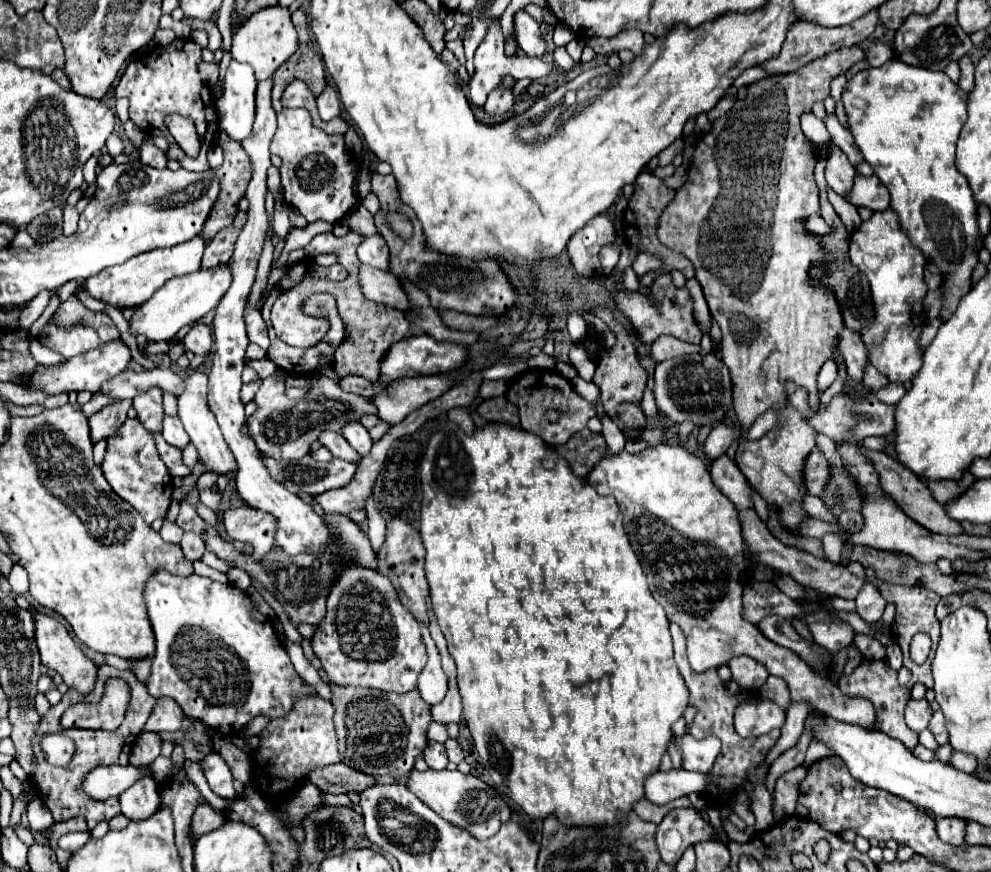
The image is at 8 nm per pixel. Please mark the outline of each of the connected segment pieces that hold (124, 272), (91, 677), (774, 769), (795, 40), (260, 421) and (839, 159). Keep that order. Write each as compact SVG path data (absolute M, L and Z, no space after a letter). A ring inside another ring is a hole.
M195 237L183 245L175 245L169 249L155 249L151 253L141 253L137 257L131 257L123 265L107 267L101 273L97 273L95 277L85 279L81 289L105 305L111 305L117 309L135 307L135 305L147 301L147 297L151 297L151 293L155 289L159 289L165 281L197 271L201 267L203 249L205 249L205 241L201 237Z
M37 611L33 615L33 621L35 621L35 641L37 641L37 649L41 653L41 663L47 669L57 671L69 687L75 687L79 693L87 695L95 683L95 663L75 645L75 641L67 633L67 629L55 617Z
M805 727L805 731L803 731L801 739L797 741L797 745L791 747L791 749L787 749L785 753L781 753L781 755L773 761L773 765L771 765L771 769L769 769L769 777L767 777L767 787L769 787L769 791L773 791L775 781L777 781L783 773L787 773L787 771L803 765L803 761L805 761L805 751L807 751L811 739L813 739L813 737L811 737L811 731Z
M877 11L865 13L863 17L855 19L851 25L841 25L841 27L833 27L833 29L823 29L823 27L817 27L817 25L807 25L803 21L797 21L797 23L793 23L789 27L779 55L773 57L773 59L767 59L759 67L767 69L767 73L791 73L791 71L797 71L799 67L803 67L803 65L807 65L807 63L811 63L811 61L827 55L827 53L833 53L833 51L839 51L843 47L851 47L851 45L861 43L863 39L867 39L875 31L877 21L879 21Z
M323 375L313 377L313 389L301 401L289 401L285 397L285 383L267 377L261 389L257 391L253 403L255 413L247 419L249 433L257 447L273 459L299 459L309 453L311 443L317 441L323 431L333 431L341 435L347 423L359 421L365 413L377 413L377 409L367 401L367 397L345 393L337 383Z
M831 143L831 155L827 157L827 169L825 169L825 177L827 177L827 185L841 197L847 197L851 193L853 187L853 179L857 175L855 167L847 161L847 157L843 157L843 151L837 149Z

